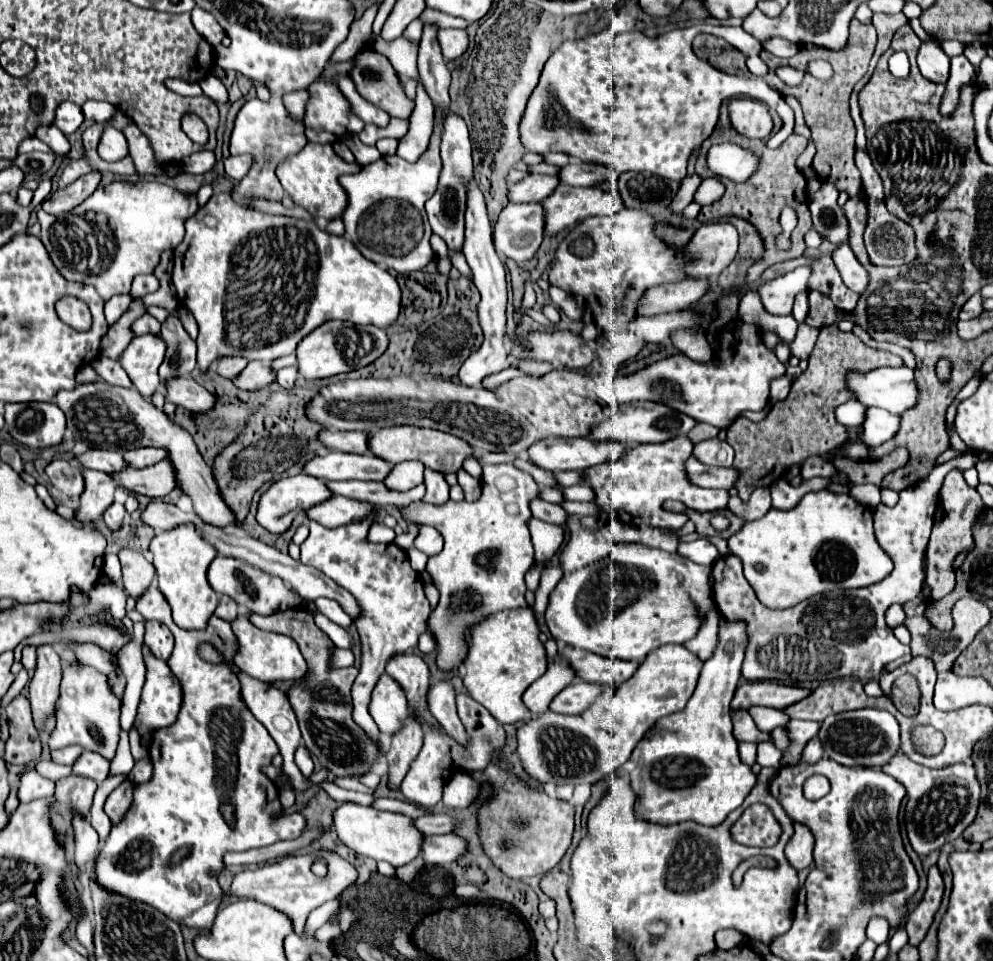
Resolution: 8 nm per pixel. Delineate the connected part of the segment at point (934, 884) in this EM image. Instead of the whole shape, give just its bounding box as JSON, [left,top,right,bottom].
[906,865,944,945]

